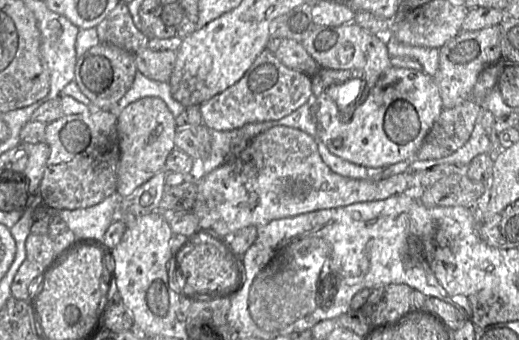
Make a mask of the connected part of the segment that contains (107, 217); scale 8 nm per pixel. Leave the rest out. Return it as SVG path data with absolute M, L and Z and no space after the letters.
M116 191L101 203L75 210L49 208L50 216L59 215L75 237L104 239L108 227L119 220L119 203L122 197Z

